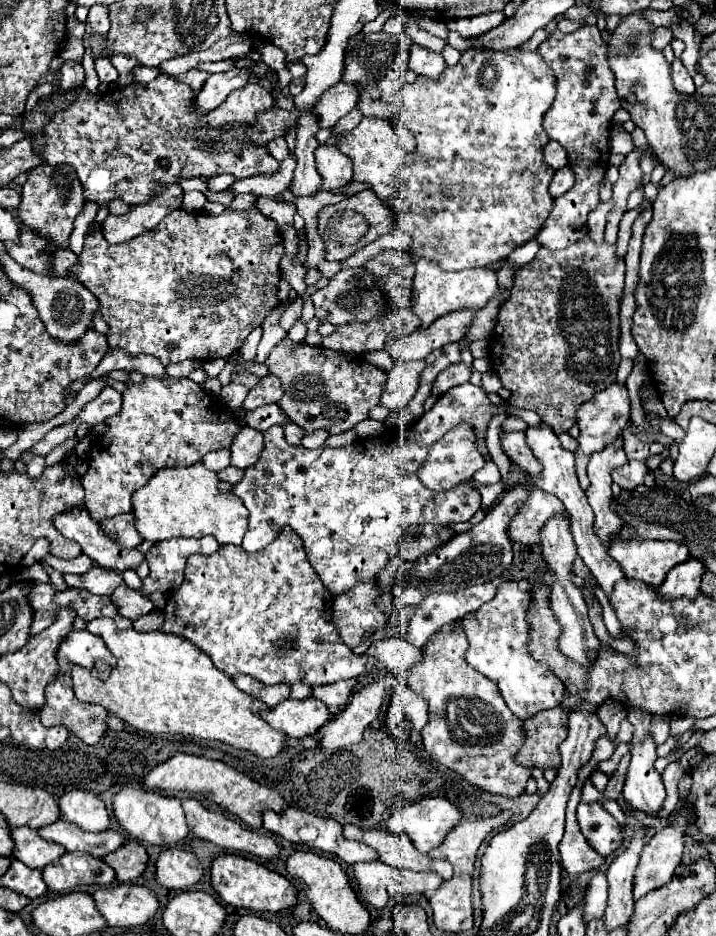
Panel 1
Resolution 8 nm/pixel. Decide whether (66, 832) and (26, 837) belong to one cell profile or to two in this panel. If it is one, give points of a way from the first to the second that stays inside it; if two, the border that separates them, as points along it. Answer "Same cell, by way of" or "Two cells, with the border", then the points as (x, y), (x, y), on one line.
Two cells, with the border (37, 830), (39, 836), (43, 838), (43, 840), (48, 840), (49, 842), (54, 842), (55, 844), (59, 844), (59, 846), (63, 846), (66, 852)

